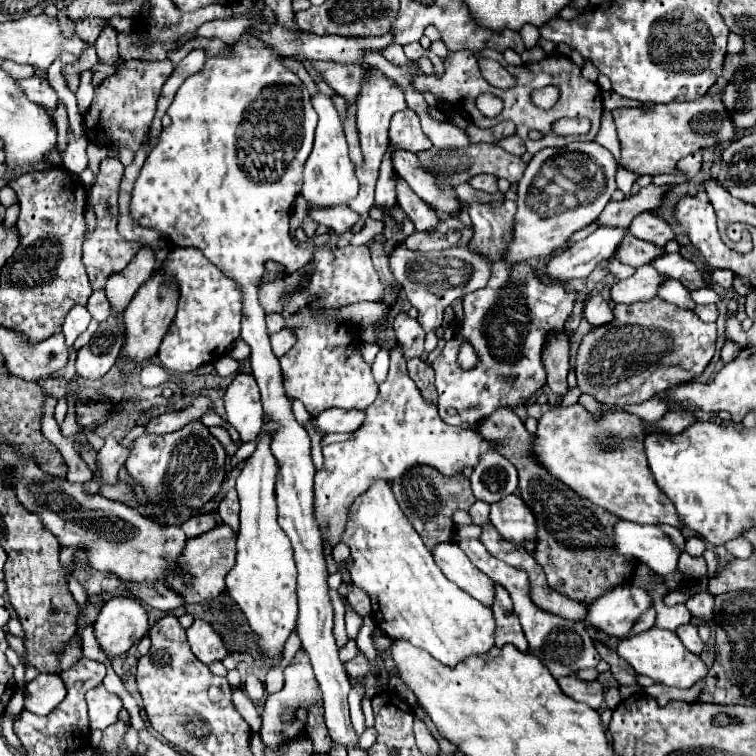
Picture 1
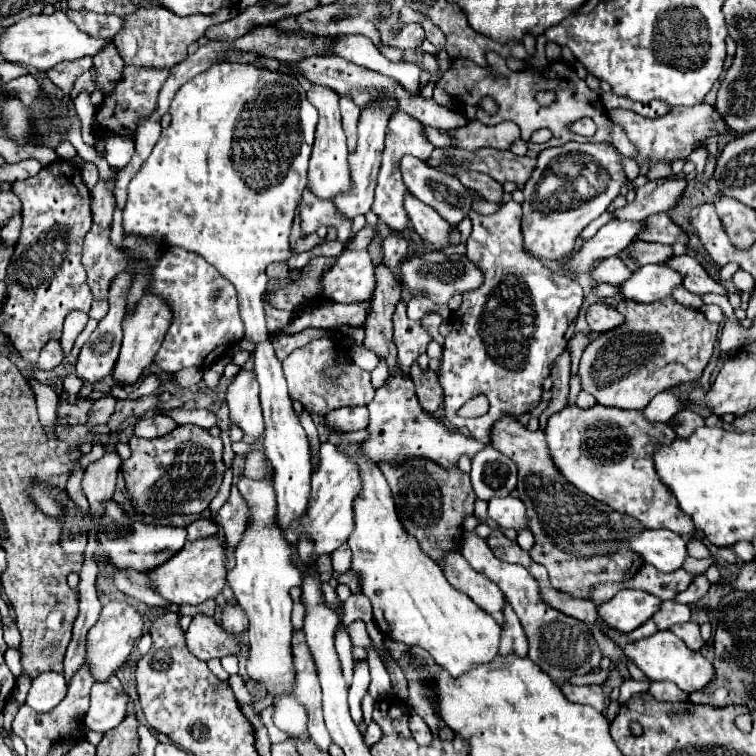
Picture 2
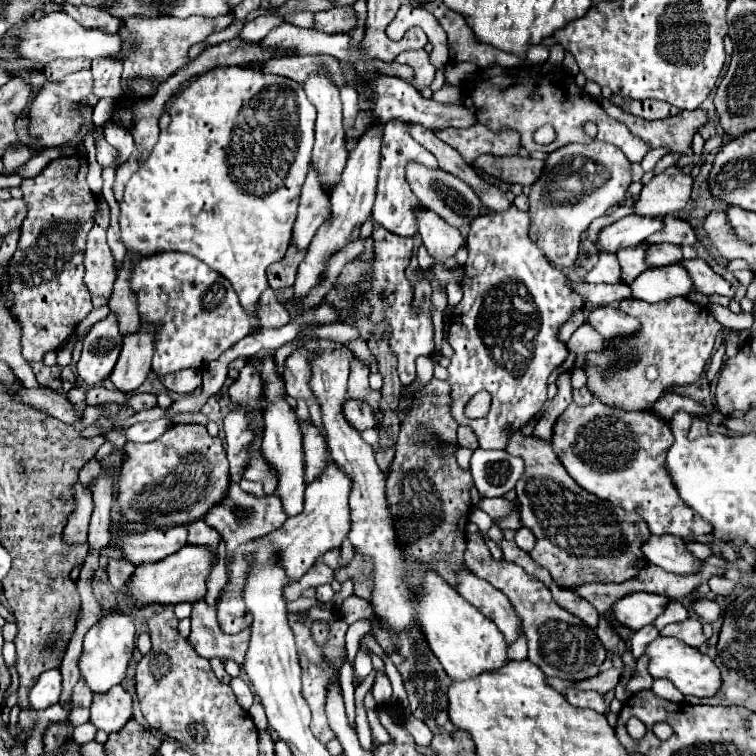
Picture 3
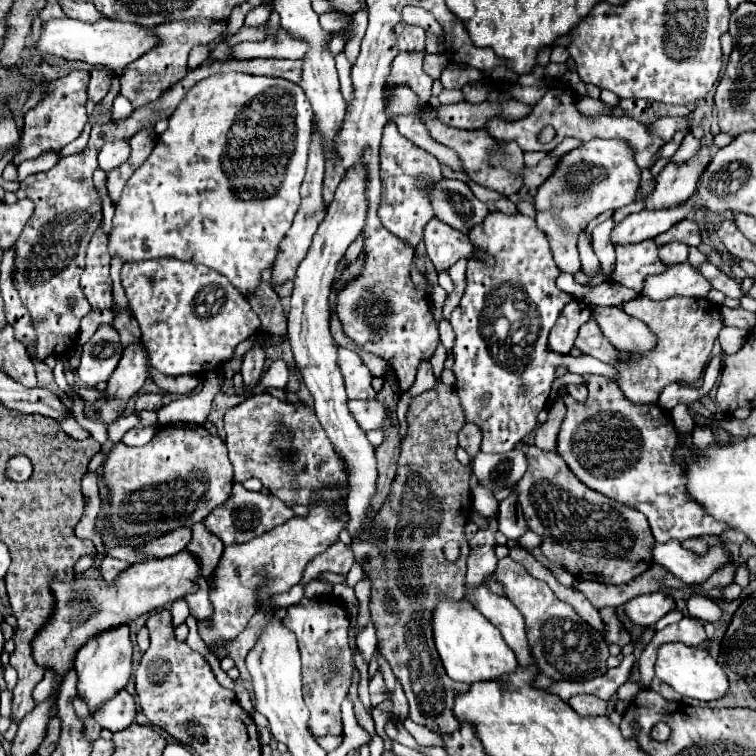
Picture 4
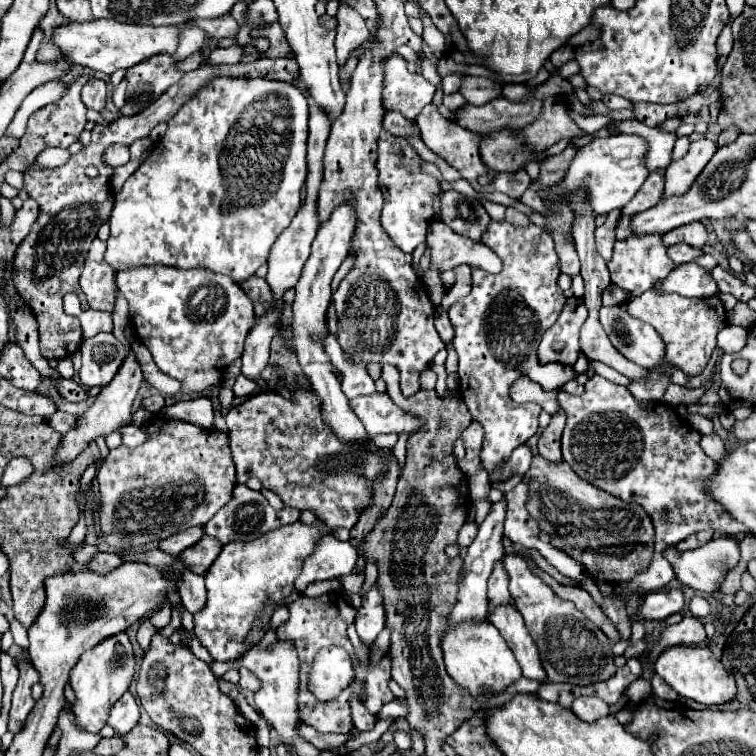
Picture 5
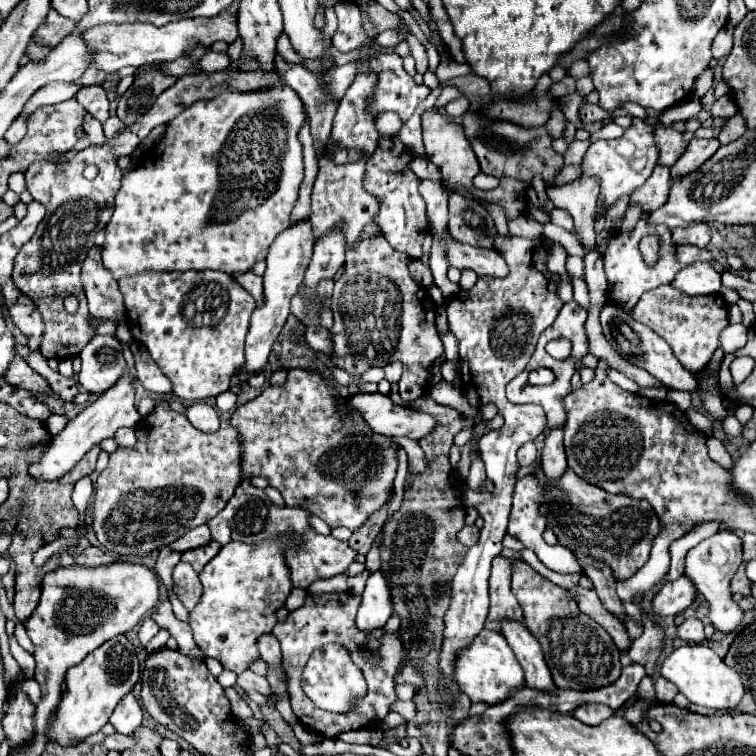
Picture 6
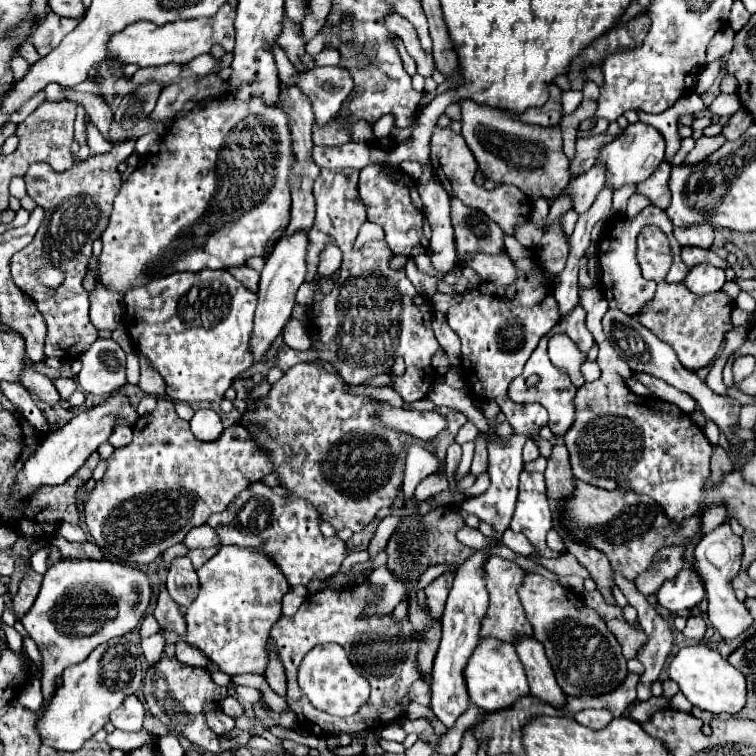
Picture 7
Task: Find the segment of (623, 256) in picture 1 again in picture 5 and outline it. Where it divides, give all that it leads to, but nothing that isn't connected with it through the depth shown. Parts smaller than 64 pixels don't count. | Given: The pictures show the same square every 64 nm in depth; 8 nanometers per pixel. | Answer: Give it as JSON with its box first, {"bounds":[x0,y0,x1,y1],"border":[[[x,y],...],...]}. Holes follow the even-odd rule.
{"bounds":[668,244,704,264],"border":[[[674,244],[668,248],[668,256],[676,262],[676,264],[686,264],[686,262],[692,262],[696,260],[698,256],[702,256],[704,252],[698,250],[698,248],[692,248],[688,244]]]}

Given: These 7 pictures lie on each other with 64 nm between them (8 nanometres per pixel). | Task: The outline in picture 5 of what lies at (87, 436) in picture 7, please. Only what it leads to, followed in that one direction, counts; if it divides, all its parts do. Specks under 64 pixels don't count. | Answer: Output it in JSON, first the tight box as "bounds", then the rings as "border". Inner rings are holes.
{"bounds":[52,354,142,466],"border":[[[130,354],[120,372],[114,376],[114,380],[102,388],[102,392],[98,394],[98,398],[92,402],[92,406],[82,414],[78,416],[76,420],[76,426],[72,430],[68,430],[66,434],[62,434],[62,442],[60,442],[60,448],[52,460],[52,466],[64,466],[64,464],[70,464],[72,460],[76,460],[76,456],[80,456],[80,452],[90,444],[94,442],[98,436],[108,436],[112,434],[114,430],[126,426],[132,422],[132,404],[134,404],[134,398],[138,394],[138,388],[142,384],[142,370],[140,370],[140,364],[136,362],[134,354]]]}

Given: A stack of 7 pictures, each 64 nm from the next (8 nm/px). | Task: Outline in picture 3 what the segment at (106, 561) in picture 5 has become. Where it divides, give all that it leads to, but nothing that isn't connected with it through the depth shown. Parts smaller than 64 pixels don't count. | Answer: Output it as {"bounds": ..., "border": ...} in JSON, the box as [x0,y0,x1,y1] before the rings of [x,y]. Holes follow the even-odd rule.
{"bounds":[106,560,134,592],"border":[[[110,560],[108,568],[106,568],[106,574],[108,574],[110,584],[118,592],[126,592],[128,590],[128,580],[134,574],[134,564],[128,564],[128,560]]]}

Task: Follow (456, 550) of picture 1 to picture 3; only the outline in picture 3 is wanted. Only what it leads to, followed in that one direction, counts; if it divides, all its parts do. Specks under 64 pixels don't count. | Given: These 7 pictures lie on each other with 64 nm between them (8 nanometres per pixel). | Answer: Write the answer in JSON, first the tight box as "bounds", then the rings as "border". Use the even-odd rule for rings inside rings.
{"bounds":[458,570,522,644],"border":[[[468,570],[460,572],[458,578],[458,594],[466,598],[470,604],[474,604],[486,618],[490,618],[504,634],[506,642],[512,644],[512,640],[516,640],[516,636],[520,636],[522,632],[522,620],[512,608],[512,604],[506,600],[506,596]]]}

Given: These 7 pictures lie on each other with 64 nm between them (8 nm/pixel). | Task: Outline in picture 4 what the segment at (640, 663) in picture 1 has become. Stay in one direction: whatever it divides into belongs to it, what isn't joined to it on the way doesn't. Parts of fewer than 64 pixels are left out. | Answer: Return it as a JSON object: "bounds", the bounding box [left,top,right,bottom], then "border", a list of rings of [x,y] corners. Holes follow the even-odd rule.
{"bounds":[656,642,728,702],"border":[[[672,642],[664,644],[658,650],[658,660],[656,660],[656,676],[672,686],[678,694],[696,698],[702,702],[712,702],[720,700],[728,692],[728,676],[726,672],[718,666],[718,662],[708,654],[708,650],[700,646],[686,646],[682,642]]]}

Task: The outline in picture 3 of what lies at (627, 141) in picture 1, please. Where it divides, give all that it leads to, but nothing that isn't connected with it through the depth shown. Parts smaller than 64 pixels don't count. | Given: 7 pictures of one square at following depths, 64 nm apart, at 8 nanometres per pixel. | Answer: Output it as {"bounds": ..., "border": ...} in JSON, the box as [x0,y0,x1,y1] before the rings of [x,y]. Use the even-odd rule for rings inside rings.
{"bounds":[600,100,708,154],"border":[[[600,100],[600,106],[608,112],[608,116],[624,122],[636,136],[640,136],[644,142],[650,144],[650,148],[668,146],[672,152],[686,154],[688,146],[692,142],[694,132],[708,122],[706,112],[692,110],[692,112],[680,112],[670,118],[662,120],[642,120],[636,118],[618,106],[614,106],[610,100]]]}

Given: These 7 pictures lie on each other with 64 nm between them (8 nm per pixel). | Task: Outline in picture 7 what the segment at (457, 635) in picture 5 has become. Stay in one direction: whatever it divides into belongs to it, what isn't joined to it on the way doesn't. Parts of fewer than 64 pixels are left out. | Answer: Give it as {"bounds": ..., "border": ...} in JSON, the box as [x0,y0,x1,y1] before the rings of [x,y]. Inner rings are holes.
{"bounds":[466,638,528,712],"border":[[[486,638],[476,652],[472,652],[466,666],[466,684],[472,704],[480,706],[484,712],[498,712],[498,708],[510,708],[520,700],[520,696],[528,696],[528,680],[524,674],[524,666],[518,660],[518,654],[512,644],[504,644],[500,640]]]}

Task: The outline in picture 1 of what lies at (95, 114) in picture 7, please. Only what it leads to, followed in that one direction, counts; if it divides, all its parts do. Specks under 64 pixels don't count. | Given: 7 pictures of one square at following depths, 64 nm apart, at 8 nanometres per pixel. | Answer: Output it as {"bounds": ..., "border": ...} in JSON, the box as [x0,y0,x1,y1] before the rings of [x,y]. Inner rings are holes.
{"bounds":[94,28,118,66],"border":[[[104,28],[104,32],[100,34],[100,38],[96,40],[94,44],[96,48],[96,54],[98,54],[98,60],[102,64],[110,64],[110,66],[116,66],[118,62],[118,40],[116,40],[116,30],[112,28]]]}

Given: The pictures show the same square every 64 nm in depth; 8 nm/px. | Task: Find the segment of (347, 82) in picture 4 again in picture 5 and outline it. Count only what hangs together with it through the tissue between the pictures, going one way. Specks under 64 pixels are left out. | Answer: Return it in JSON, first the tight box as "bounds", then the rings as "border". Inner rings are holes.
{"bounds":[336,2,370,66],"border":[[[340,2],[336,20],[338,20],[338,26],[336,26],[336,54],[338,54],[338,64],[344,66],[350,52],[354,48],[360,48],[368,40],[370,34],[368,34],[364,18],[344,2]]]}

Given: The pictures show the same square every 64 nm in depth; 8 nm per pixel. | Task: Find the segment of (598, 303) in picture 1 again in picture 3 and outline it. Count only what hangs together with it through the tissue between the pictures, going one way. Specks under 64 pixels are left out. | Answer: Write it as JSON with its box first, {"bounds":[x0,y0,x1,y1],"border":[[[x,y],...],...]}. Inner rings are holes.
{"bounds":[588,306,640,338],"border":[[[600,306],[588,314],[588,322],[606,338],[628,338],[640,332],[640,322],[624,312],[618,312],[614,306]]]}

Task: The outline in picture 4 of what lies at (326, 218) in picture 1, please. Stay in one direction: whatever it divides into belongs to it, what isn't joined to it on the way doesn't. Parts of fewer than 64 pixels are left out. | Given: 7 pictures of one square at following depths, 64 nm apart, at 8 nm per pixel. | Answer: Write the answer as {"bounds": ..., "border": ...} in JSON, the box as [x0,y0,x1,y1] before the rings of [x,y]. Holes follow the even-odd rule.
{"bounds":[272,116,326,284],"border":[[[316,116],[312,120],[312,148],[310,148],[310,154],[308,154],[308,170],[306,170],[306,176],[304,176],[304,182],[302,182],[302,204],[294,216],[294,222],[292,222],[292,228],[286,232],[284,240],[280,242],[280,252],[276,254],[276,260],[272,264],[272,282],[274,284],[284,284],[288,280],[294,280],[296,276],[296,268],[300,264],[300,260],[304,260],[308,248],[310,248],[310,242],[312,242],[312,236],[316,234],[316,228],[318,224],[324,220],[326,216],[326,208],[324,208],[324,200],[322,200],[322,178],[324,178],[324,152],[322,152],[322,140],[320,140],[320,132],[316,128]]]}

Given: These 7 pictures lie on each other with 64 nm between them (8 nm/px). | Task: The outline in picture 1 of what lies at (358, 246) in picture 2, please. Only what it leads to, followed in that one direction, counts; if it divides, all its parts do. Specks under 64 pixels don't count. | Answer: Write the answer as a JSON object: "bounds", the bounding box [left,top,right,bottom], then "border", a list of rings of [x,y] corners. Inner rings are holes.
{"bounds":[352,218,384,246],"border":[[[368,218],[368,220],[364,222],[364,228],[362,228],[360,232],[356,232],[356,234],[354,234],[352,244],[354,244],[354,246],[358,246],[358,244],[368,244],[376,234],[380,234],[380,232],[382,232],[382,228],[384,228],[384,224],[382,224],[382,222]]]}

